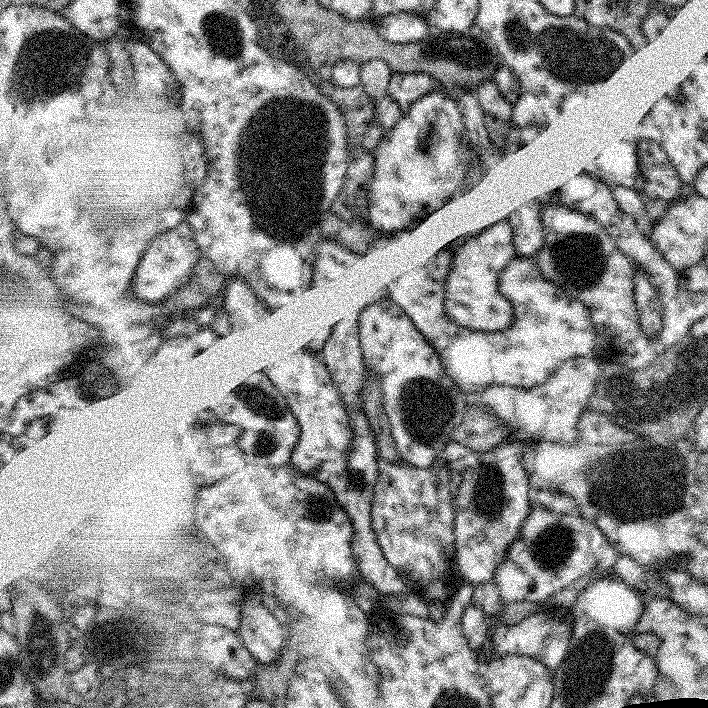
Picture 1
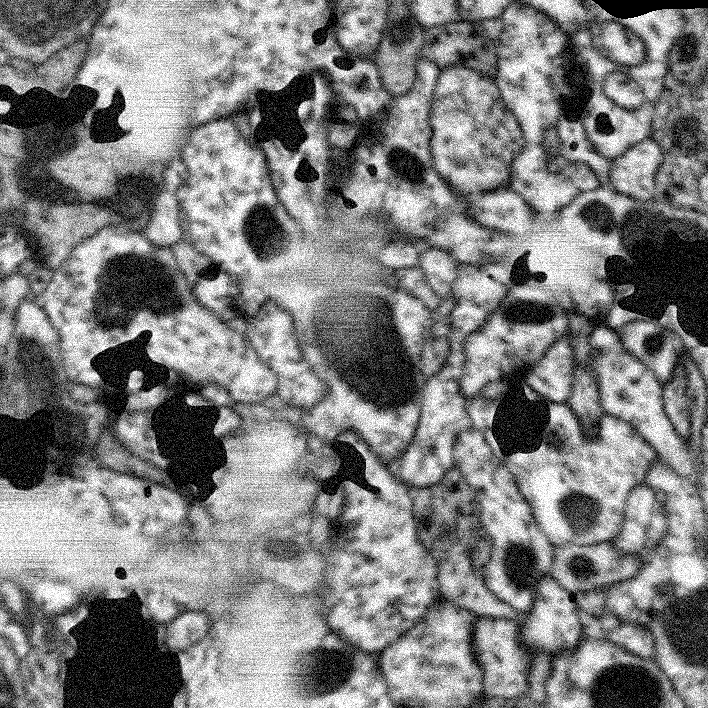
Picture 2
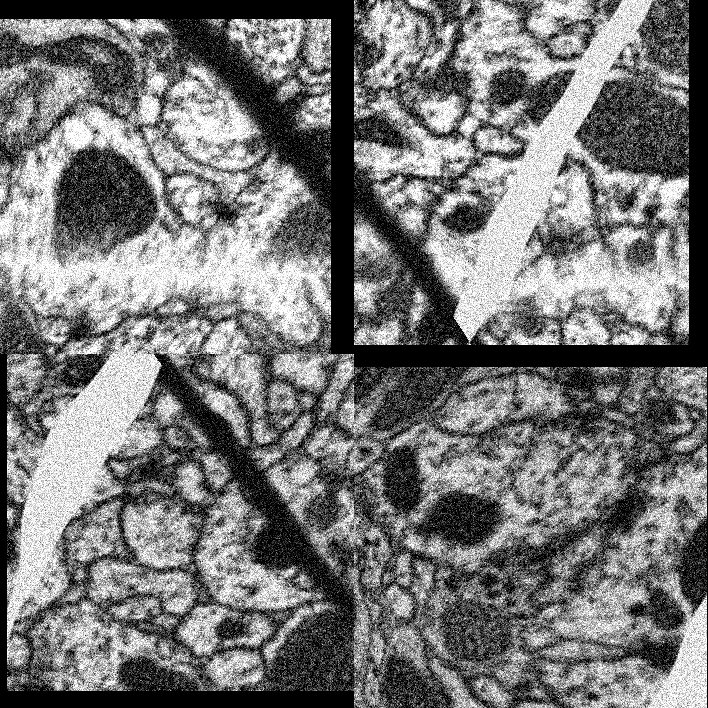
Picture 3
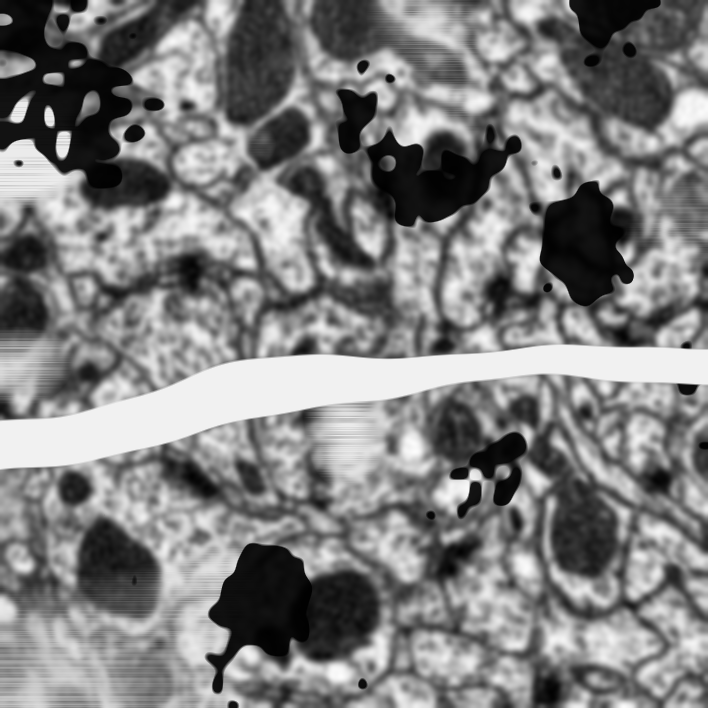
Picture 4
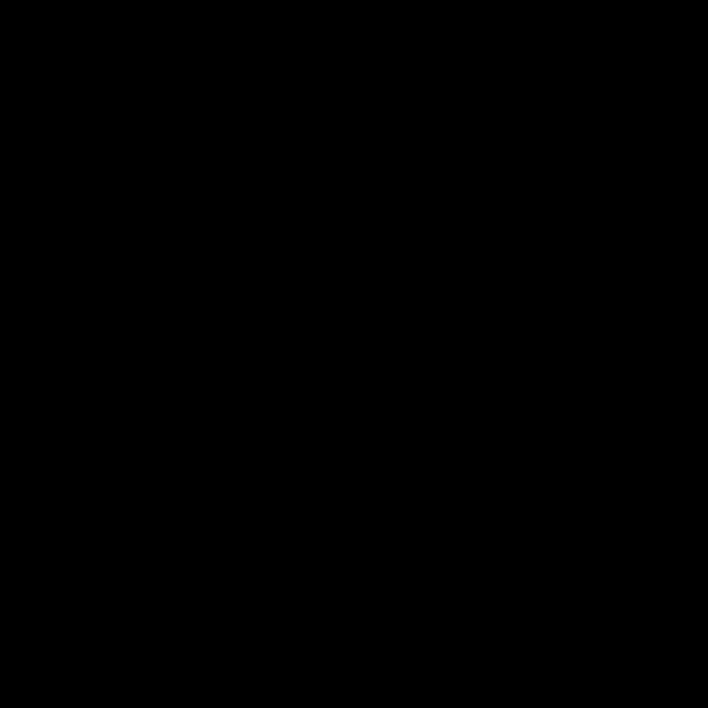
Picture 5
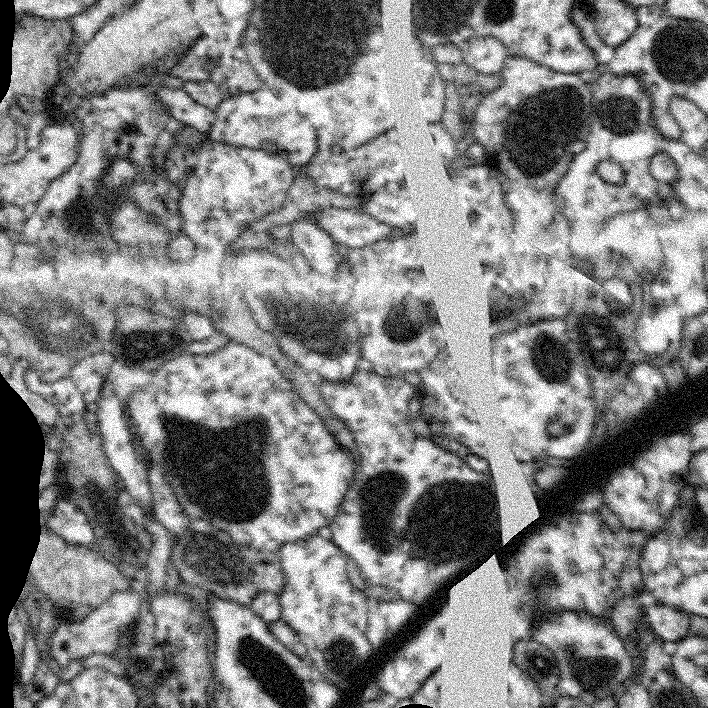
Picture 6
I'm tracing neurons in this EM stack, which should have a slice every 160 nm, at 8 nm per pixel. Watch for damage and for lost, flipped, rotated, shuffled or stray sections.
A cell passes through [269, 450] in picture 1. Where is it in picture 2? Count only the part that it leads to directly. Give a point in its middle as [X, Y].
[277, 556]

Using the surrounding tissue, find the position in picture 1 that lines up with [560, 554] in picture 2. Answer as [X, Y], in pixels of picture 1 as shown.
[466, 411]

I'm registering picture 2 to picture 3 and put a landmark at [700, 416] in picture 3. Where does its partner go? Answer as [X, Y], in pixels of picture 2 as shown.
[301, 544]

